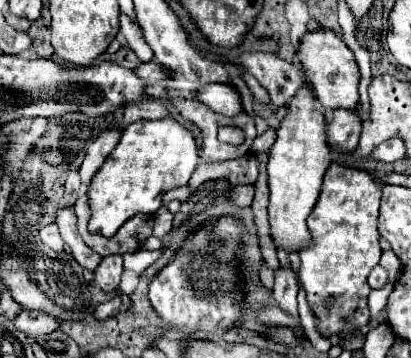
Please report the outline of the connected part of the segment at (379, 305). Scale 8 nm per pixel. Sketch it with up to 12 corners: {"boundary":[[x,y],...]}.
{"boundary":[[388,281],[380,291],[370,293],[370,313],[384,309],[394,283]]}

